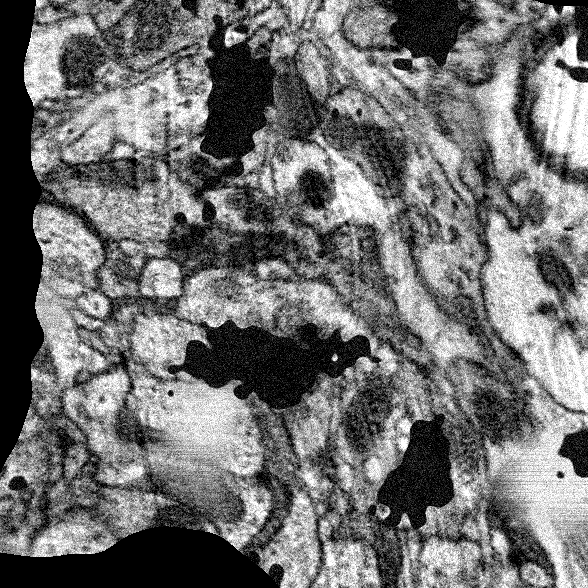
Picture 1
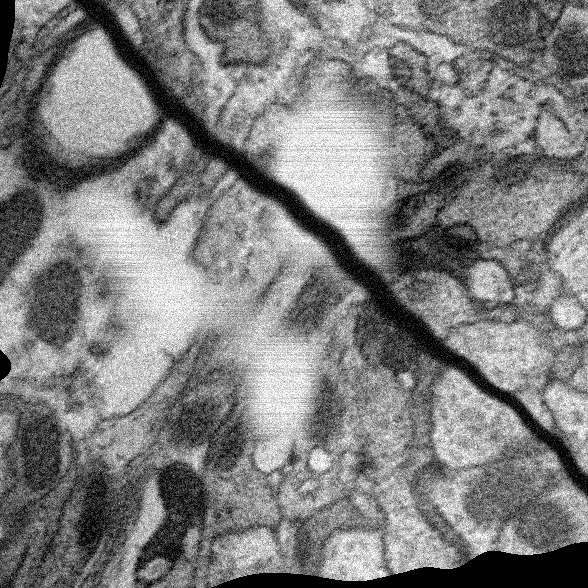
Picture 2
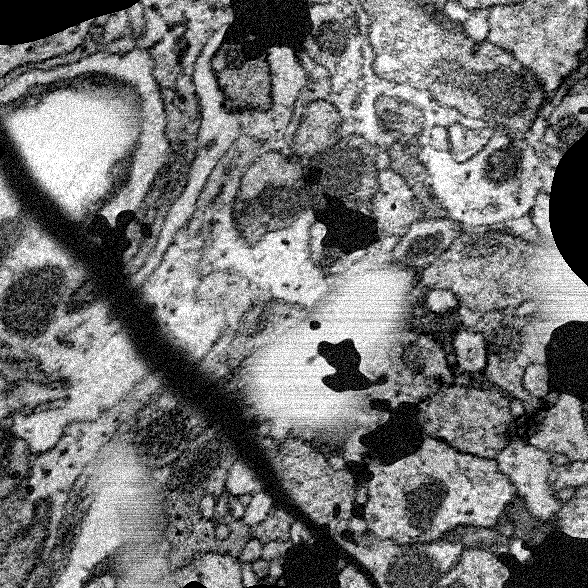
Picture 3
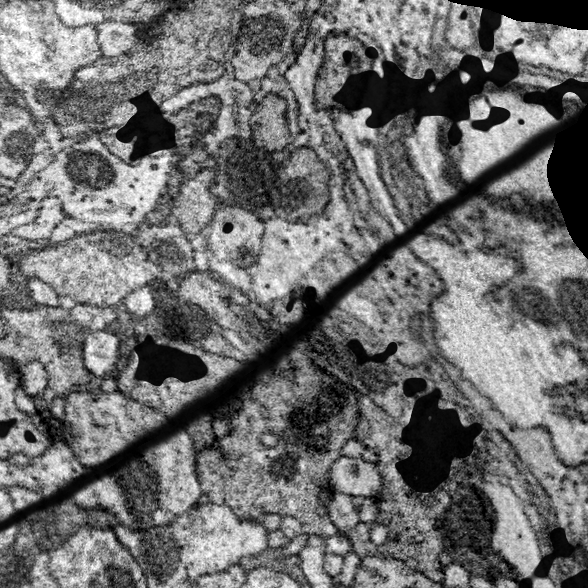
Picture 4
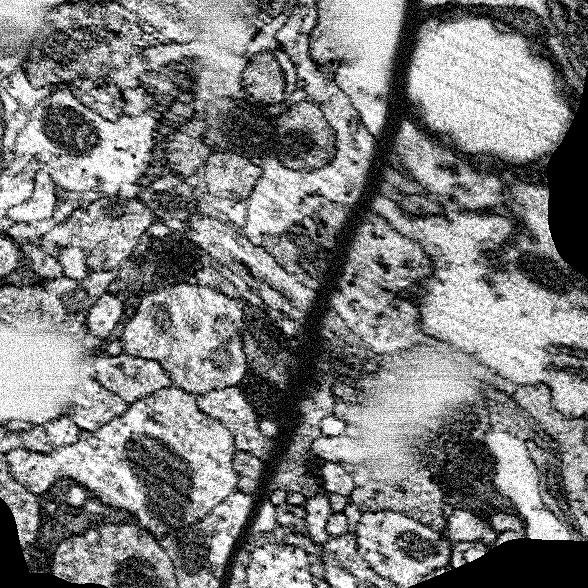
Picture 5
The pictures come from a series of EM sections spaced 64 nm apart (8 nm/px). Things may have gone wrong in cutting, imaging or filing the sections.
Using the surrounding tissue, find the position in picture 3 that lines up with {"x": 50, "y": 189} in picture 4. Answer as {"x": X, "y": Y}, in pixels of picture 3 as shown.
{"x": 542, "y": 189}

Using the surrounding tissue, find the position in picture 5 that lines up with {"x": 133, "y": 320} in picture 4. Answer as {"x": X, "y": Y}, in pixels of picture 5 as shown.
{"x": 137, "y": 272}

